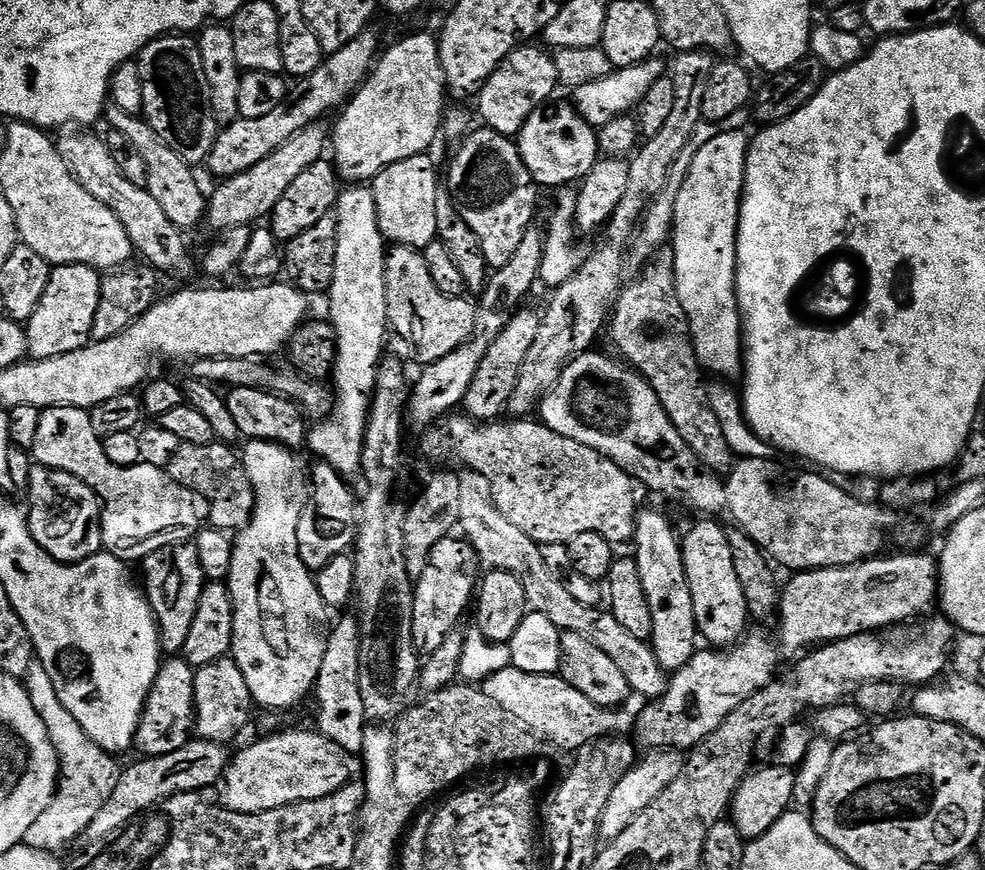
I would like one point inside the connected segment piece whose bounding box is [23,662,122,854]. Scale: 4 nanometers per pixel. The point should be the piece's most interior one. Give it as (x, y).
(88, 775)

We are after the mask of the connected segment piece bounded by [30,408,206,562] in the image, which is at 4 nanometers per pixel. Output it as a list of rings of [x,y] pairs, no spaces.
[[[82,408],[43,409],[38,422],[38,434],[34,438],[30,455],[39,467],[52,468],[55,472],[70,474],[84,487],[99,496],[104,526],[103,551],[111,556],[117,556],[122,561],[140,562],[154,550],[162,550],[168,544],[183,544],[191,541],[205,523],[206,512],[202,507],[200,497],[195,496],[189,488],[184,488],[178,482],[174,482],[174,478],[169,476],[165,469],[143,462],[129,468],[114,466],[114,462],[106,458],[102,437],[94,430],[91,411]]]

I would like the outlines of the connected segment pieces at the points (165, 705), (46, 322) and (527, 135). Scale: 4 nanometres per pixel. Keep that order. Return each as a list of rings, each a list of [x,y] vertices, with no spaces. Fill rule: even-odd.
[[[172,654],[161,663],[158,674],[154,678],[154,686],[150,690],[147,702],[144,703],[144,713],[140,716],[140,726],[136,731],[134,741],[135,751],[140,751],[141,757],[161,756],[170,754],[174,750],[186,746],[189,740],[193,739],[196,726],[196,703],[194,702],[194,678],[196,669],[186,662],[183,655]]]
[[[57,264],[46,282],[46,294],[38,302],[38,310],[26,321],[28,356],[45,360],[87,348],[92,340],[94,313],[98,311],[101,273],[89,264]]]
[[[568,106],[561,114],[560,120],[548,121],[543,120],[540,114],[532,115],[519,132],[518,143],[534,182],[541,189],[560,190],[565,186],[572,186],[568,184],[575,185],[583,181],[584,176],[590,174],[590,170],[594,170],[597,160],[602,156],[597,129],[584,121],[572,106]]]

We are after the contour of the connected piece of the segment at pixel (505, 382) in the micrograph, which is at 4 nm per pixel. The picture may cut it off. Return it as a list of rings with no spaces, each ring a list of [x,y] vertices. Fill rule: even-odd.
[[[520,310],[512,315],[502,334],[498,334],[496,341],[486,350],[486,358],[482,358],[478,374],[474,374],[470,390],[466,390],[462,408],[471,420],[496,422],[505,415],[508,399],[522,370],[522,362],[526,362],[526,354],[530,354],[530,346],[534,346],[534,338],[538,338],[540,329],[541,313],[524,311]]]

